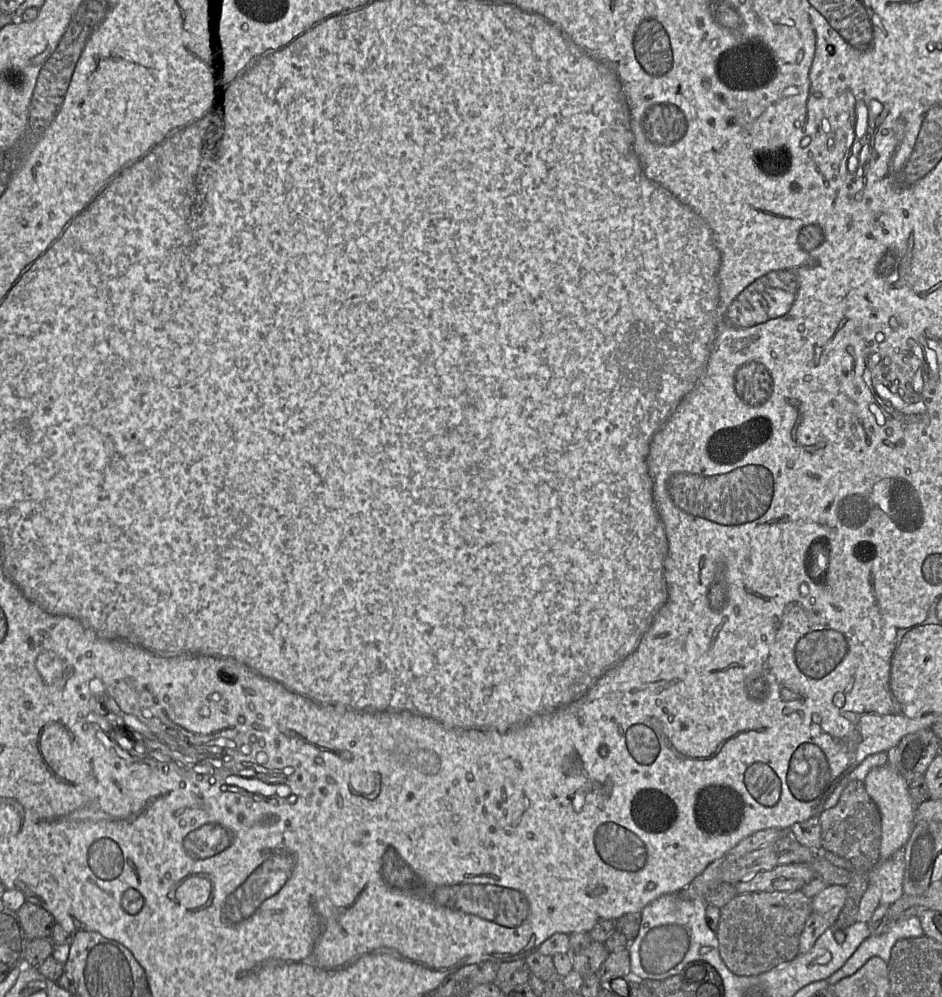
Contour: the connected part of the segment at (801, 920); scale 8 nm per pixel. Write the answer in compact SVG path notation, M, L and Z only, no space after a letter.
M801 891L738 894L720 908L716 931L720 957L737 976L768 972L798 956L799 938L811 914L812 898Z

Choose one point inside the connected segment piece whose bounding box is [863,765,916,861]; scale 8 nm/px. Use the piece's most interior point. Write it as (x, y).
(888, 789)

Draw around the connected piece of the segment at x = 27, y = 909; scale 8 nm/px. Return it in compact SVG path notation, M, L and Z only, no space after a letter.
M25 901L16 913L29 940L51 937L55 919L47 910Z

